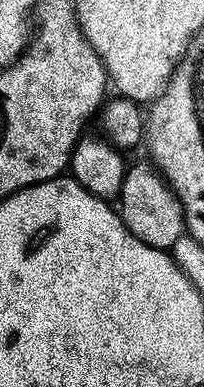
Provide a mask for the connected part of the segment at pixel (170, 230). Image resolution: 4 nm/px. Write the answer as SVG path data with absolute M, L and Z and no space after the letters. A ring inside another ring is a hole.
M148 162L137 163L125 172L125 180L121 186L119 196L119 214L125 227L139 241L152 247L171 249L179 237L186 234L185 210L177 199L177 194L165 182L165 176L157 170L156 166ZM149 166L149 167L148 167Z

